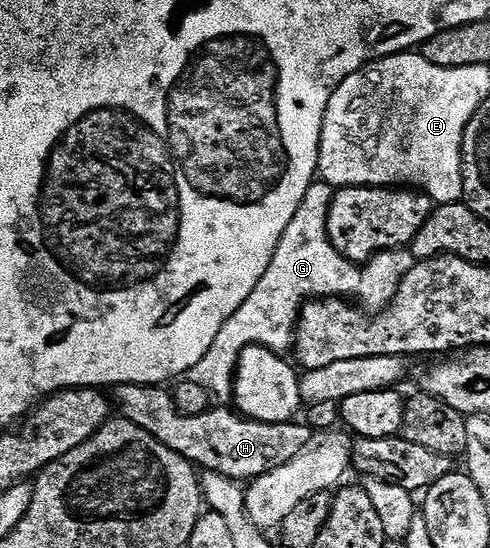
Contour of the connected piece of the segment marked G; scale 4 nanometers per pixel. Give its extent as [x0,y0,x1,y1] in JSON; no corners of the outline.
[185,181,361,405]

